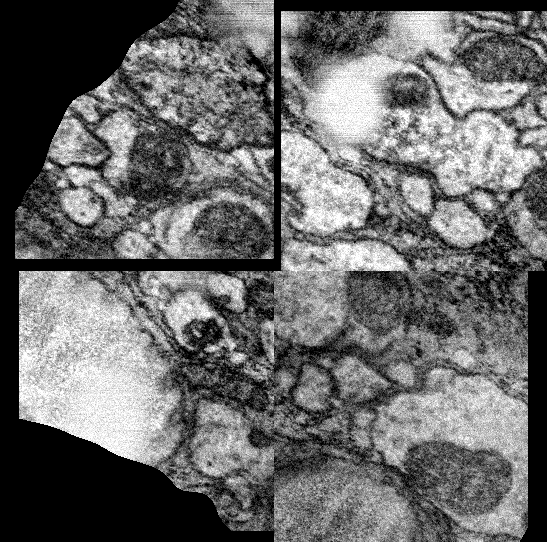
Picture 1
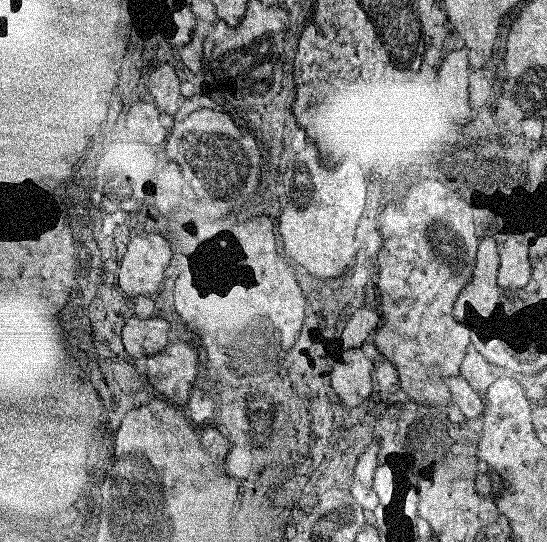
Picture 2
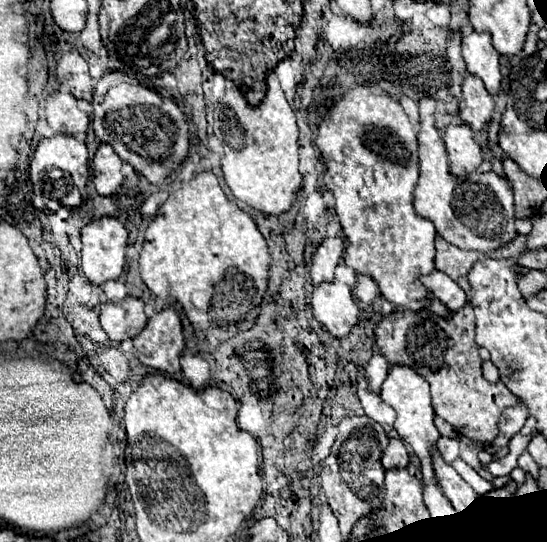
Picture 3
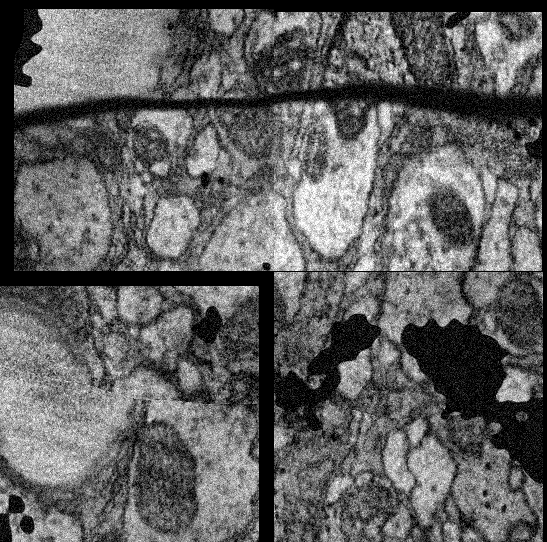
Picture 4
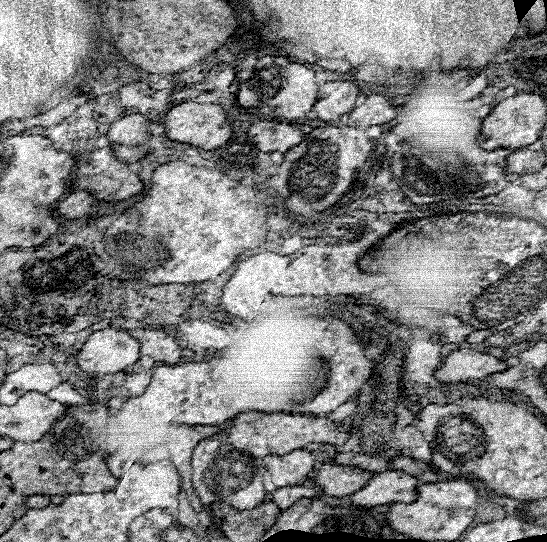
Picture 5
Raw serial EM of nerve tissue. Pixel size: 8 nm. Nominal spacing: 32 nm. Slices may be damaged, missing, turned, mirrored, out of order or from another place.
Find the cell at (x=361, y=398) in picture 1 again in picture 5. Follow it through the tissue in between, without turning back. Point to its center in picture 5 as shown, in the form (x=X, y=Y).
(x=104, y=177)

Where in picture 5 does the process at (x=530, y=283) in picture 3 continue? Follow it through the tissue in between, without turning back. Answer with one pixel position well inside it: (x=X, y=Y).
(x=162, y=518)

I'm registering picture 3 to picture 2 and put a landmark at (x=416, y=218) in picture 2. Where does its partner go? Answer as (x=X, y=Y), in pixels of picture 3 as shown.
(x=352, y=132)

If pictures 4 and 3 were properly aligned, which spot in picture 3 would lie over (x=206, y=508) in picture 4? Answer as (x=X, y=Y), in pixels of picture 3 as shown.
(x=215, y=494)

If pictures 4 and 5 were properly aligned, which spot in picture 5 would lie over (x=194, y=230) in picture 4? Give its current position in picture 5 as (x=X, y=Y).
(x=197, y=148)

